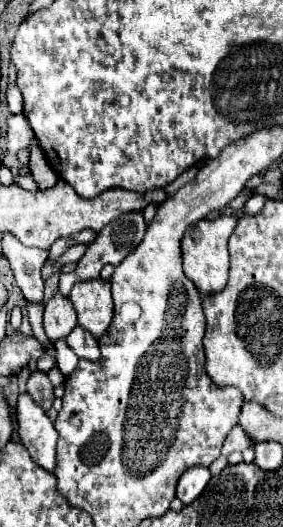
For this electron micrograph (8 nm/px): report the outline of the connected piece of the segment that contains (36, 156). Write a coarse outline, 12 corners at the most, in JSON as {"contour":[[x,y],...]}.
{"contour":[[30,141],[30,175],[40,191],[56,185],[58,177],[36,141]]}

